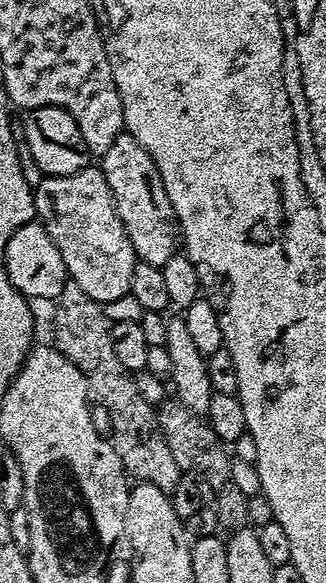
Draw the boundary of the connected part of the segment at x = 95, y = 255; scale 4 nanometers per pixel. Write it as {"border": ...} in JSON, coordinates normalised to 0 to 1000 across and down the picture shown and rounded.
{"border":[[[267,285],[218,302],[141,302],[101,324],[113,376],[184,429],[202,472],[270,511],[319,523],[396,503],[411,424],[356,367],[310,286]]]}

